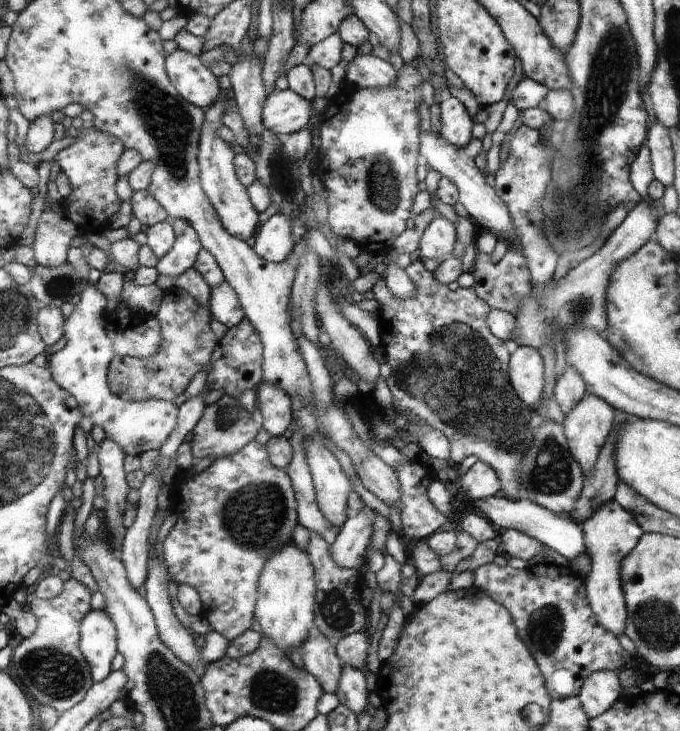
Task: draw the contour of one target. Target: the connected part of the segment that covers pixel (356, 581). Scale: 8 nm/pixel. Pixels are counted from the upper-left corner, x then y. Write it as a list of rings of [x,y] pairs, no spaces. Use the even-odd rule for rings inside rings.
[[[310,532],[307,554],[313,569],[316,588],[313,630],[320,632],[321,636],[336,646],[344,636],[367,629],[374,589],[372,580],[361,570],[339,568],[329,556],[329,545],[318,534]]]

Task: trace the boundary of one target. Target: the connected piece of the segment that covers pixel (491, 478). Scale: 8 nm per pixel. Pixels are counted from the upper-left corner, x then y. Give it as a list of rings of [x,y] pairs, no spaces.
[[[481,461],[476,462],[461,477],[462,488],[470,502],[501,494],[496,474]]]

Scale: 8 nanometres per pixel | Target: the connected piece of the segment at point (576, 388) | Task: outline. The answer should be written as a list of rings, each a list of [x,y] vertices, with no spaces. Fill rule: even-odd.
[[[571,367],[562,369],[553,389],[554,400],[560,410],[568,415],[583,400],[586,394],[586,386],[579,373]]]

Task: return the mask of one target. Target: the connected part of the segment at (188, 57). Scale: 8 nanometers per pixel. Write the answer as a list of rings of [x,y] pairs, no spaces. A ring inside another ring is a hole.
[[[178,47],[167,57],[166,70],[175,90],[188,103],[200,109],[208,109],[217,102],[221,92],[219,82],[211,70],[199,60],[199,56]]]

